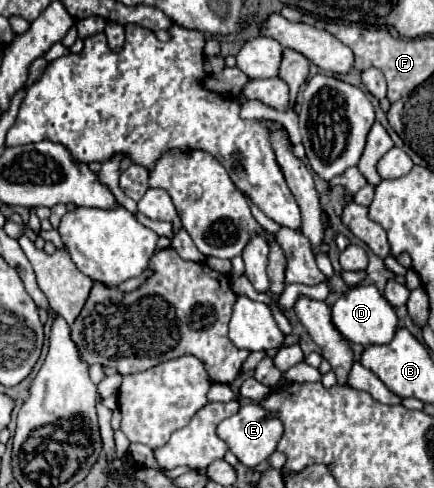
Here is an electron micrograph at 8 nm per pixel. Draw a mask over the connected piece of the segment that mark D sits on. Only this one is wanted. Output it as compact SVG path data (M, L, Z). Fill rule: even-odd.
M354 286L348 292L344 292L332 306L332 322L346 340L362 346L388 344L398 328L398 316L394 308L376 290L376 286Z

